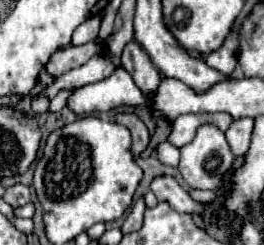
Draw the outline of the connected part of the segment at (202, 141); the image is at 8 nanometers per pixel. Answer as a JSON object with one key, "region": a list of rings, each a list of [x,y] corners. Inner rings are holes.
{"region":[[[201,125],[197,129],[197,135],[191,143],[181,147],[181,161],[179,161],[179,171],[183,179],[193,187],[193,189],[217,189],[227,175],[227,171],[233,167],[233,153],[229,149],[229,143],[225,139],[225,133],[217,129],[217,125]],[[207,163],[215,163],[213,169],[207,169]]]}

